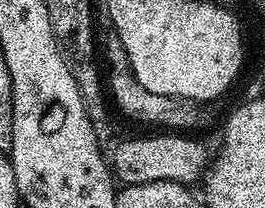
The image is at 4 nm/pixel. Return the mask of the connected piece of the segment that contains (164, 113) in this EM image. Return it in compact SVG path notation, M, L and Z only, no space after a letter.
M114 32L108 33L108 38L104 42L102 39L101 46L102 49L103 46L107 49L105 82L109 87L109 98L114 105L115 102L119 105L121 113L128 114L129 117L136 118L139 122L148 122L151 126L159 126L155 128L170 128L175 132L199 132L195 130L207 130L210 128L211 118L209 115L203 114L204 107L200 103L185 98L161 96L157 92L149 92L149 88L141 88L137 76L133 76L125 48Z

